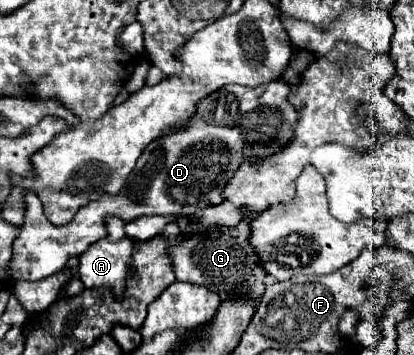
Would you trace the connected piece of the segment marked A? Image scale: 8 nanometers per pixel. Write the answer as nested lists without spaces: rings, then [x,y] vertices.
[[[109,216],[105,219],[107,225],[108,237],[96,241],[94,245],[90,245],[82,255],[80,255],[80,279],[84,283],[84,287],[88,289],[98,289],[98,287],[106,287],[110,289],[116,297],[122,297],[124,287],[126,287],[126,277],[128,277],[128,259],[132,257],[134,241],[123,237],[125,235],[125,222],[116,216]]]

